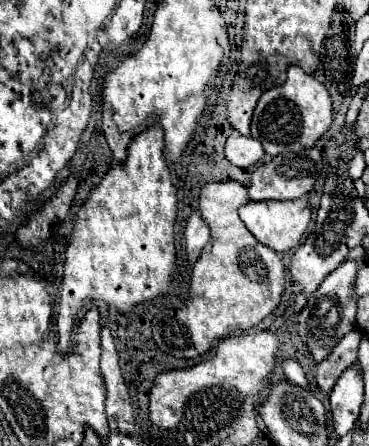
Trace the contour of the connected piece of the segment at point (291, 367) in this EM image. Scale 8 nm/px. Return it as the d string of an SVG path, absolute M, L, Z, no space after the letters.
M284 359L282 369L284 369L284 375L288 377L288 381L308 389L308 379L306 379L306 375L304 375L304 371L302 371L302 367L300 367L300 363L296 359Z

